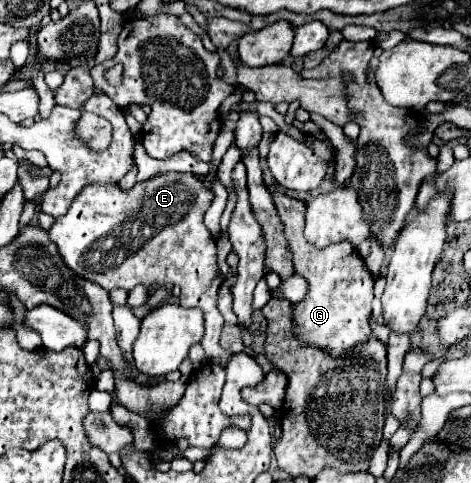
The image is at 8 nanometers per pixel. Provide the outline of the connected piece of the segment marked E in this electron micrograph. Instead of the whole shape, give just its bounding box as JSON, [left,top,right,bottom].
[48,172,232,364]

